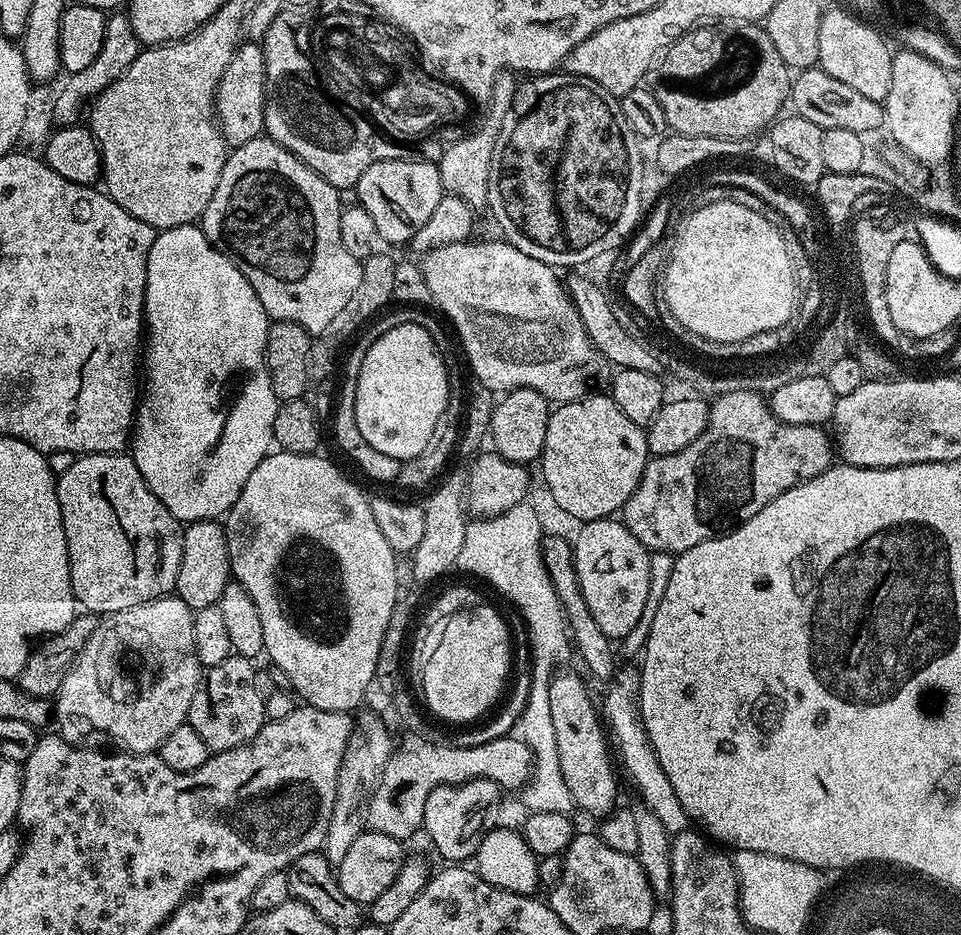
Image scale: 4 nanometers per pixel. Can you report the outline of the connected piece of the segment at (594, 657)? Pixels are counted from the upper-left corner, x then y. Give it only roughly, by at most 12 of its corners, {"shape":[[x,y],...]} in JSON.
{"shape":[[569,541],[540,549],[570,644],[603,682],[618,667],[613,641],[594,622],[578,586]]}

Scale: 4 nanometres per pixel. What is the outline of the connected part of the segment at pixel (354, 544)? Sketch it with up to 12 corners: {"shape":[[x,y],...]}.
{"shape":[[320,454],[223,525],[263,655],[318,710],[373,687],[398,556]]}

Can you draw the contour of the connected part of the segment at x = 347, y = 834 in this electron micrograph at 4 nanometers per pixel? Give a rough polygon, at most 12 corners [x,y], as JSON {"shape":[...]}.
{"shape":[[355,717],[322,849],[340,864],[366,831],[394,751],[383,718]]}

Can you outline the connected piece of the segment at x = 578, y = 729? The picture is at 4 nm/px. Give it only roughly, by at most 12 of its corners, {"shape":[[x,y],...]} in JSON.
{"shape":[[576,672],[548,689],[558,763],[577,809],[617,807],[613,753]]}

